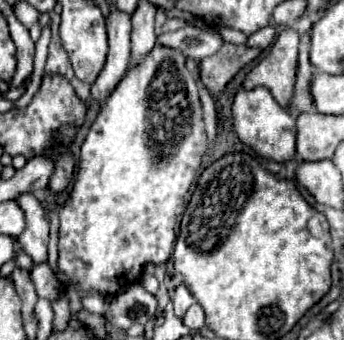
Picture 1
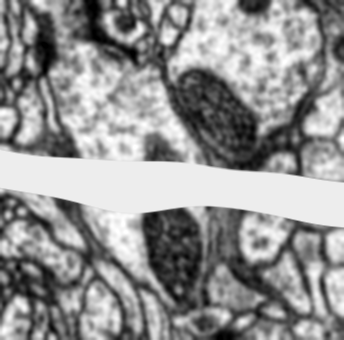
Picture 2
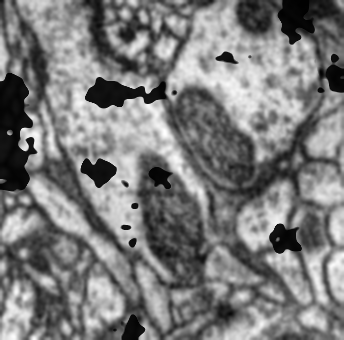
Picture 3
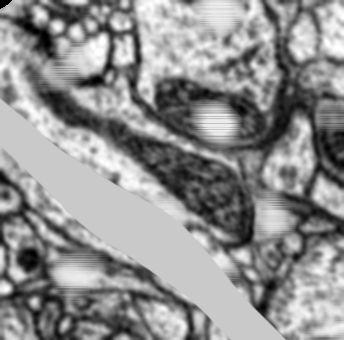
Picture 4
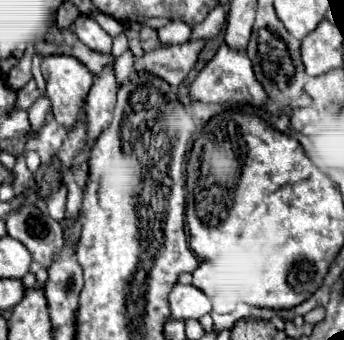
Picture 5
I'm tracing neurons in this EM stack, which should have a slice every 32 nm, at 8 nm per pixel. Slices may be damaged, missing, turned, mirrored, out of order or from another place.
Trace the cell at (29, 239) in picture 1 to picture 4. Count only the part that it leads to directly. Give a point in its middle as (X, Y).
(26, 261)

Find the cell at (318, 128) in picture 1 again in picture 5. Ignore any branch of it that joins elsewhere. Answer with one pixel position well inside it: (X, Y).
(327, 91)

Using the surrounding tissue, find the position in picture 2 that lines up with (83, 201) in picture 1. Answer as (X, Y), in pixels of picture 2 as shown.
(82, 130)

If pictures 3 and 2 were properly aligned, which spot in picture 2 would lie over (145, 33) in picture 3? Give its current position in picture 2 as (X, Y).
(145, 22)

